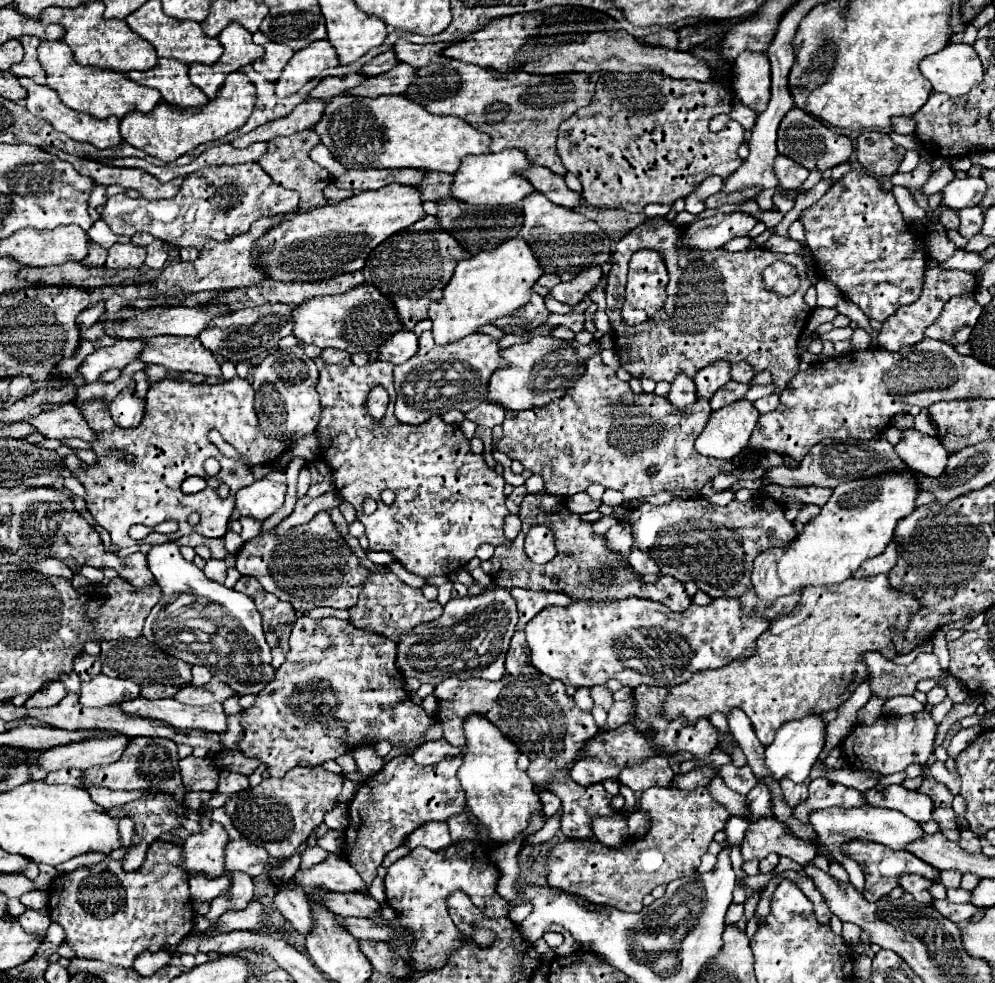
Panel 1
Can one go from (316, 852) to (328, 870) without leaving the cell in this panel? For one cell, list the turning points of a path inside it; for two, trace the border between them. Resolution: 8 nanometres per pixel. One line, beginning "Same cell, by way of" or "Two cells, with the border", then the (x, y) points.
Two cells, with the border (298, 870), (308, 871), (309, 869), (312, 869), (314, 866), (316, 866), (316, 864), (320, 864), (320, 862), (327, 860), (329, 853)

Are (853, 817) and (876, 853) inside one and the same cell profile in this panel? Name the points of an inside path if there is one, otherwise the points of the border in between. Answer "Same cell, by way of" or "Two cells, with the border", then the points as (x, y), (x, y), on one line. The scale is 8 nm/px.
Two cells, with the border (863, 894), (864, 890), (866, 890), (864, 866), (852, 860), (841, 851), (841, 847), (845, 843), (857, 839), (869, 840), (897, 851), (907, 851)

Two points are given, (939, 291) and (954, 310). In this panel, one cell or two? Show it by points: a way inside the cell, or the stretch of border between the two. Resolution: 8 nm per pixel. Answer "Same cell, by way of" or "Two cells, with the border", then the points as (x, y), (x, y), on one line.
Two cells, with the border (925, 337), (926, 328), (936, 323), (948, 300), (956, 296), (973, 295)

